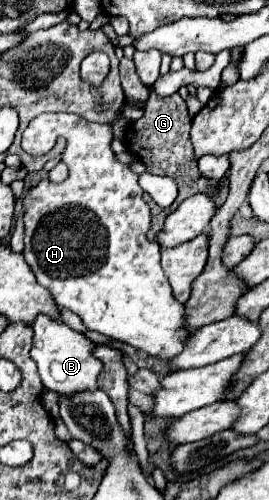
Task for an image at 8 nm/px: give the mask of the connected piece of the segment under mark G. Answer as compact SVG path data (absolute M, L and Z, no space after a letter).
M149 88L149 100L143 106L137 106L143 110L143 116L127 128L125 134L125 144L131 154L135 154L145 166L147 172L157 174L157 176L171 176L179 184L179 196L175 200L175 208L189 196L197 192L217 192L219 182L203 178L203 174L197 168L197 158L189 140L189 130L191 130L191 118L185 108L185 100L179 94L161 98L155 94L153 88Z

